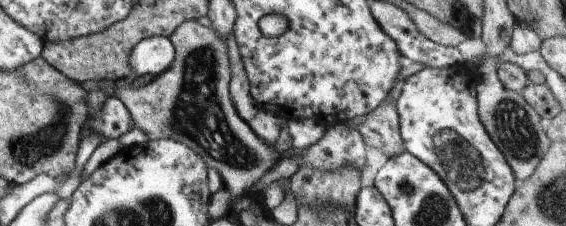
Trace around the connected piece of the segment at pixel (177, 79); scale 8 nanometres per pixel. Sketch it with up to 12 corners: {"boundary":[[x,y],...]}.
{"boundary":[[190,19],[147,83],[80,83],[248,192],[290,146],[266,146],[228,94],[226,43]]}

